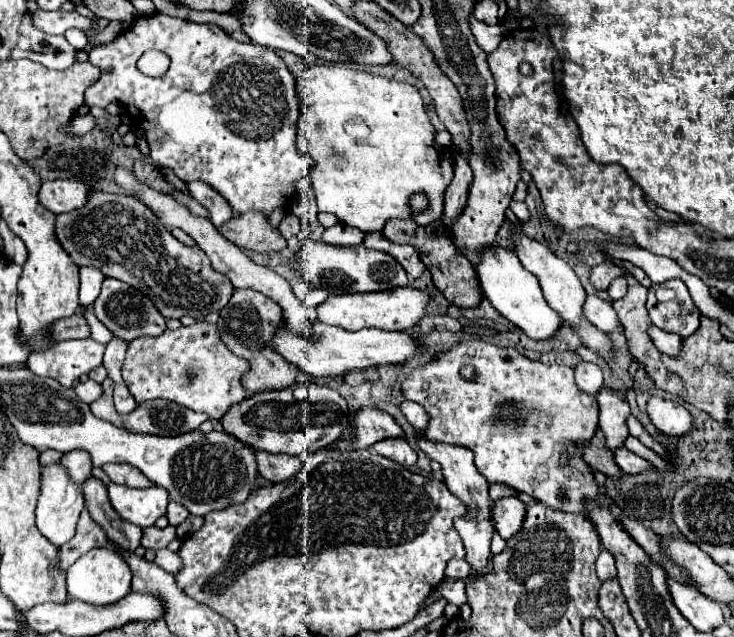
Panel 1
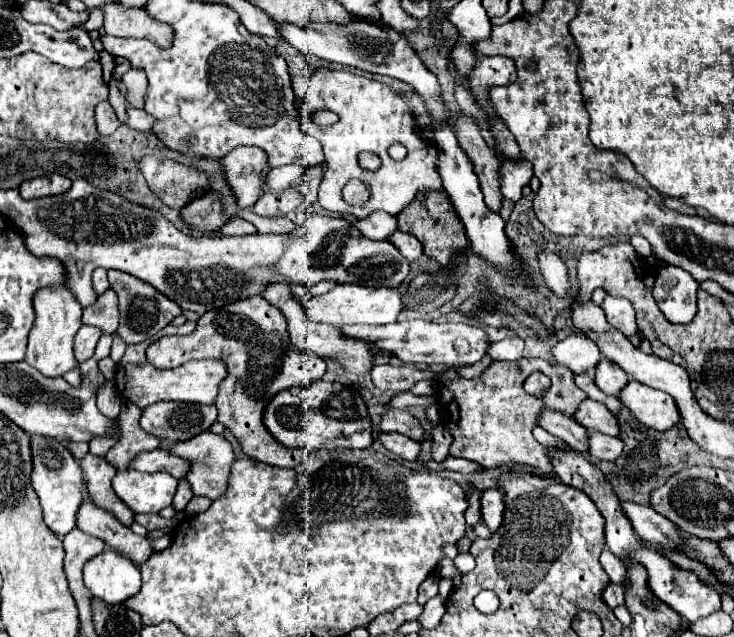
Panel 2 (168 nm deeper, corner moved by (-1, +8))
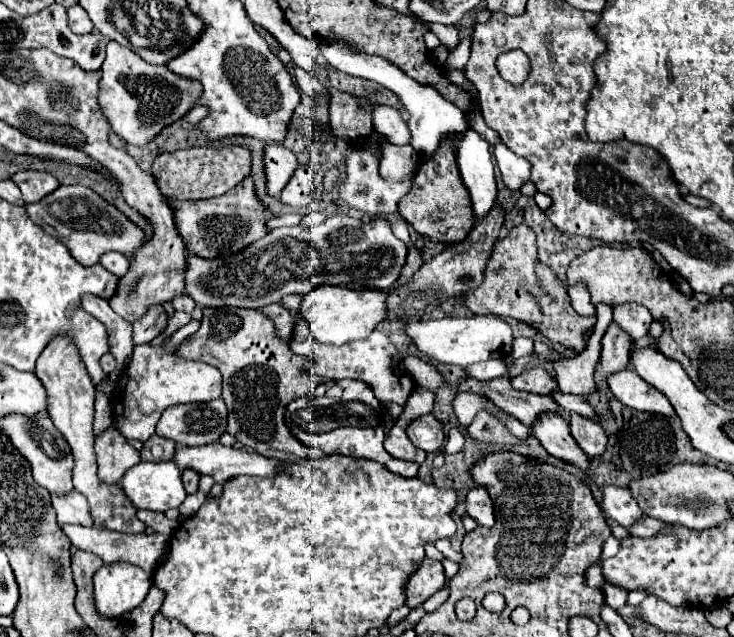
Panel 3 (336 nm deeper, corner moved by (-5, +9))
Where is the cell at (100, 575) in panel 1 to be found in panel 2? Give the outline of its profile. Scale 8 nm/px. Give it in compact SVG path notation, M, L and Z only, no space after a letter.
M106 549L84 565L84 583L94 597L118 605L140 591L142 577L138 565L124 555Z

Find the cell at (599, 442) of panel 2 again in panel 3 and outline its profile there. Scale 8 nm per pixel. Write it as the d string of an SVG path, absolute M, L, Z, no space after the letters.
M570 414L568 422L570 422L570 432L572 432L574 440L578 442L578 446L590 458L600 456L606 450L608 436L602 430L602 426L598 426L596 422L592 422L592 420L584 418L584 416L578 416L578 414Z

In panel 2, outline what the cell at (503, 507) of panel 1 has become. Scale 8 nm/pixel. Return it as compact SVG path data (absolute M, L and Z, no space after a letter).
M486 489L480 497L480 511L482 511L482 521L484 525L494 531L498 529L502 521L502 493L498 489Z

